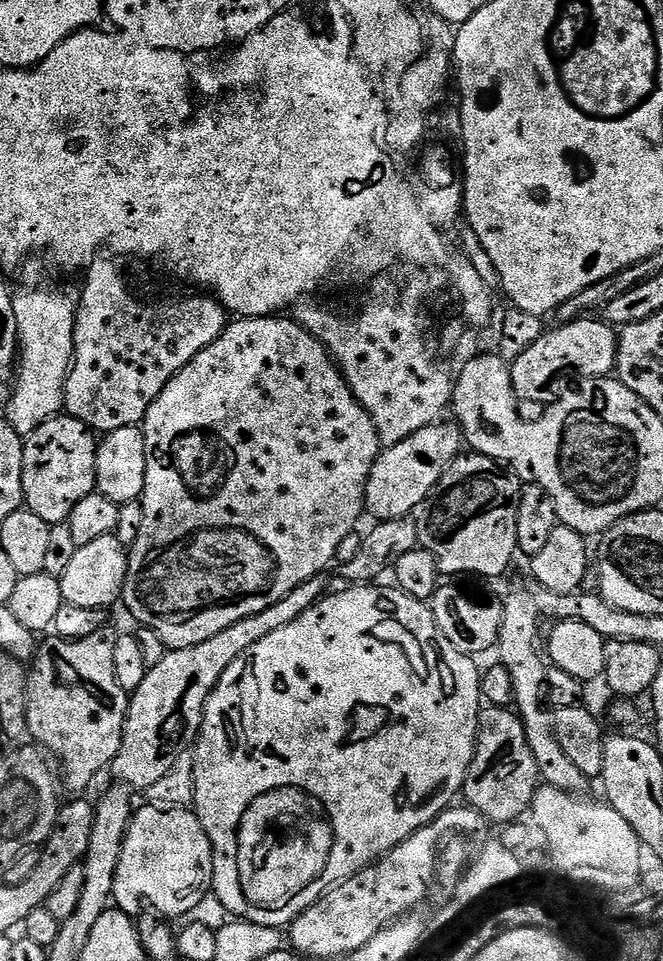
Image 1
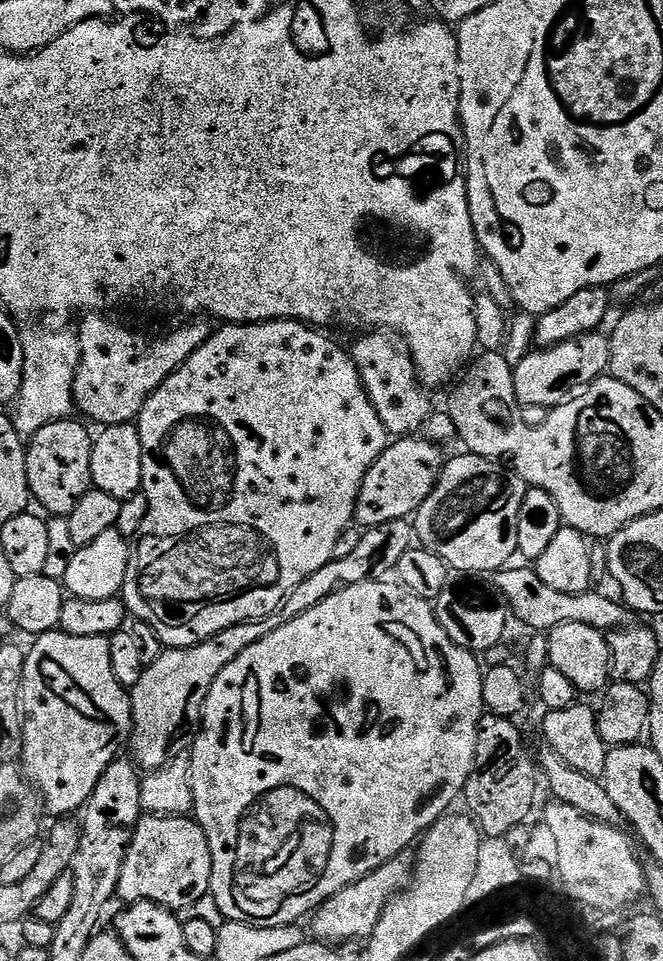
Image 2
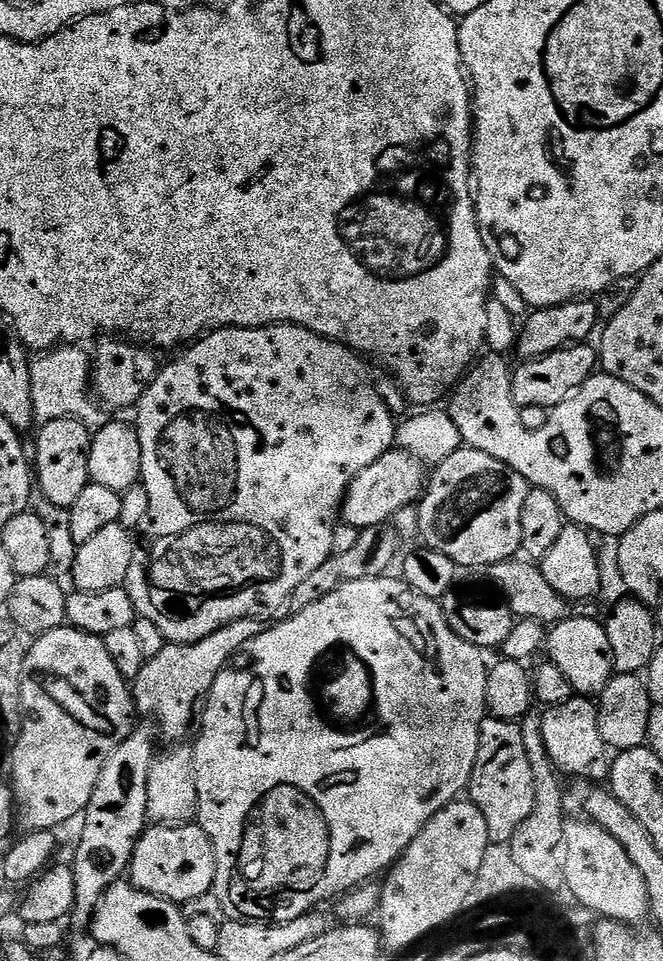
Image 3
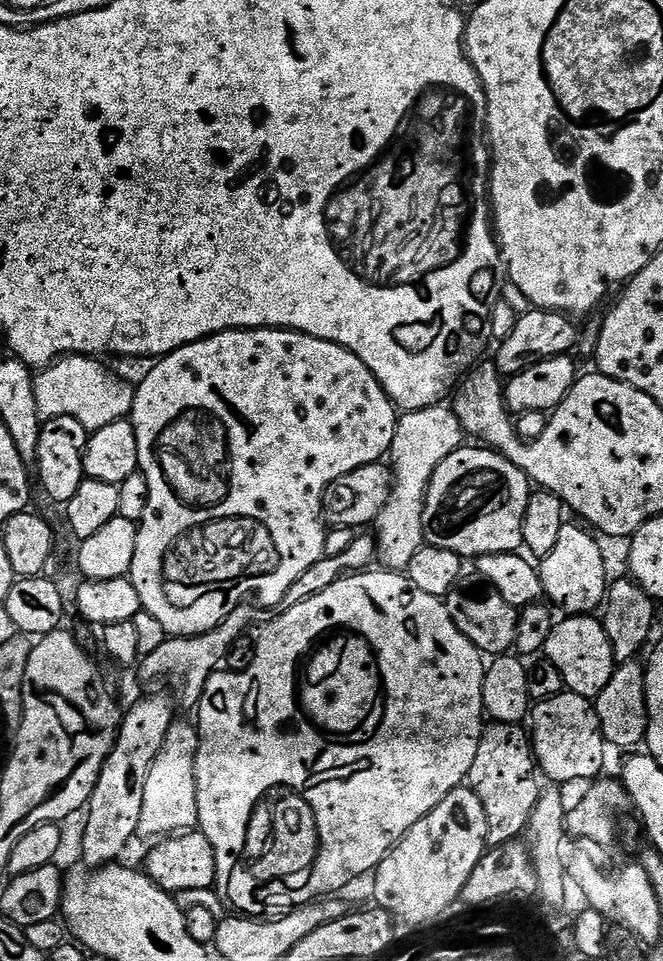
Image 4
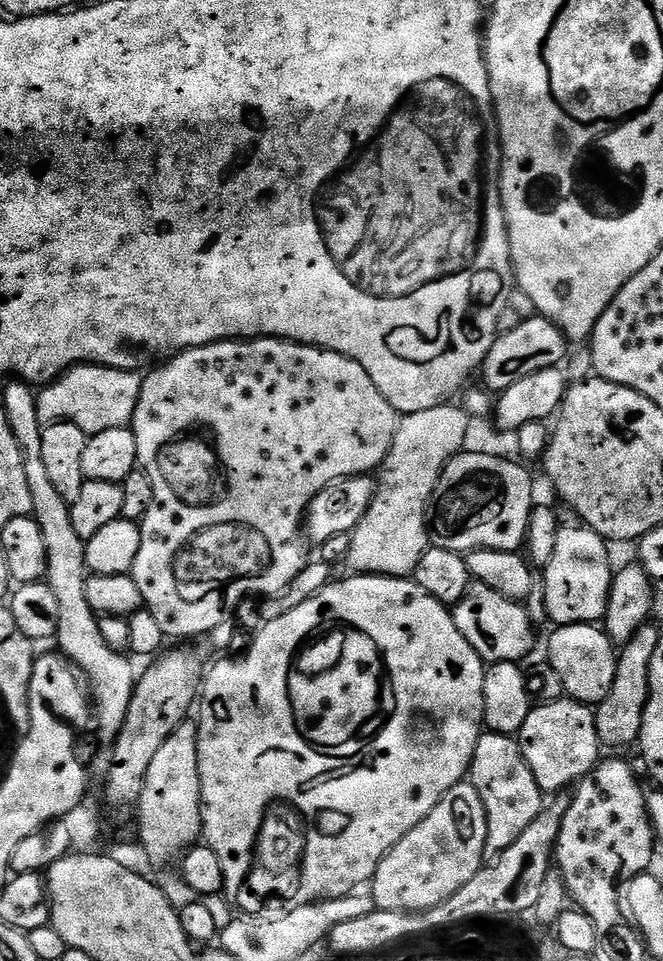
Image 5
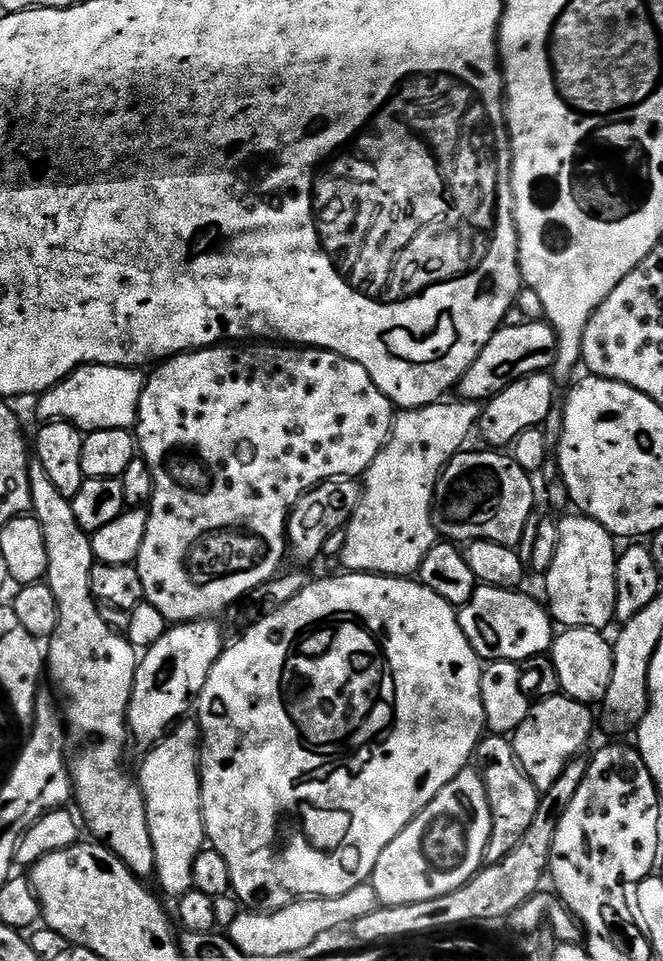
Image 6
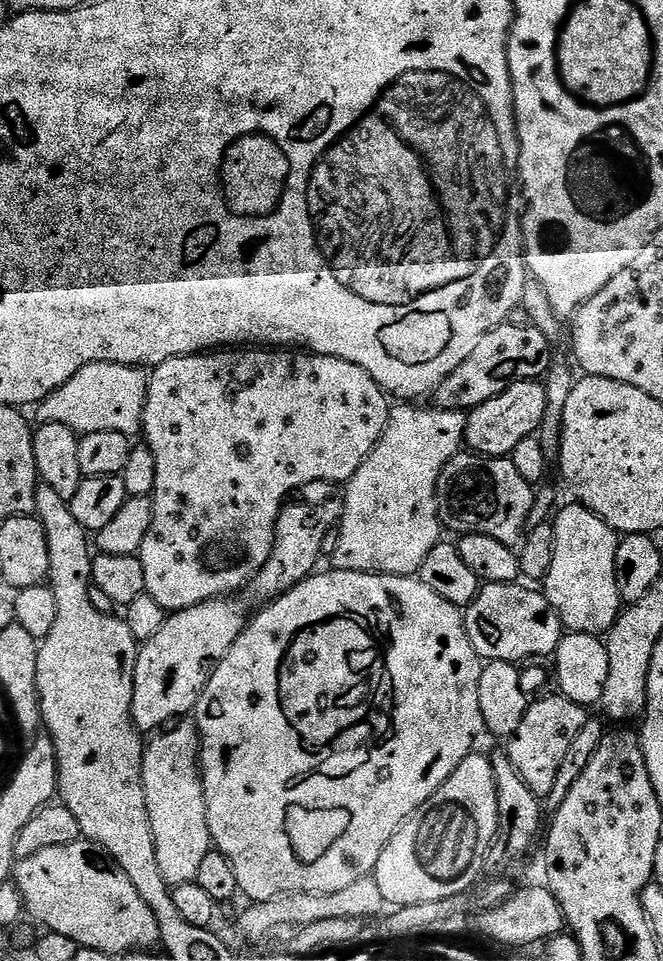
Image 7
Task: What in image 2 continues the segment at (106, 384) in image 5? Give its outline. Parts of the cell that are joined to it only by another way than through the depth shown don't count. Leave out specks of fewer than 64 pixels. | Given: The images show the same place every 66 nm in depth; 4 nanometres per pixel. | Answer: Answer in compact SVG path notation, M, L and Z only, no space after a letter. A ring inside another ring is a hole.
M44 328L25 331L23 337L22 390L10 415L12 425L16 427L20 437L31 438L38 434L38 430L42 430L42 426L69 419L73 415L72 387L80 365L80 338L75 331L47 332Z

